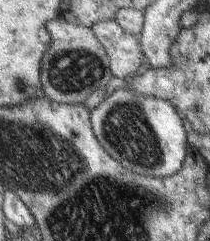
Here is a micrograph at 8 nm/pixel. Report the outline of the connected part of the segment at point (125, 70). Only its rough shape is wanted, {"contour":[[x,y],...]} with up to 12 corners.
{"contour":[[114,19],[92,24],[110,73],[128,79],[145,67],[140,39]]}

